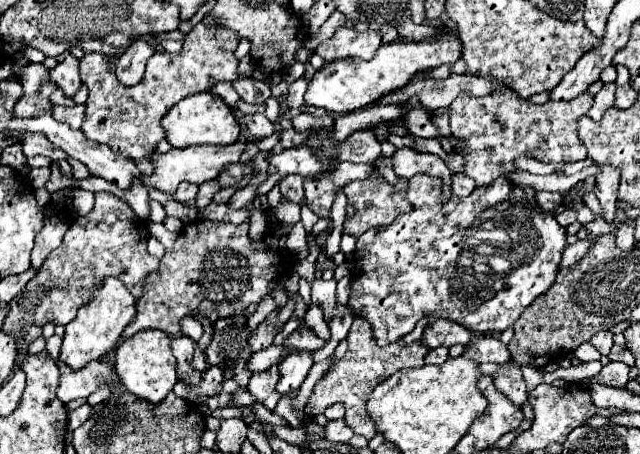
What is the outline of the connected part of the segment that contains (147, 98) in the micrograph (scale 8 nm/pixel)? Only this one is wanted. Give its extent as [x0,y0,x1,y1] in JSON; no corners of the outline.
[80,23,238,175]

